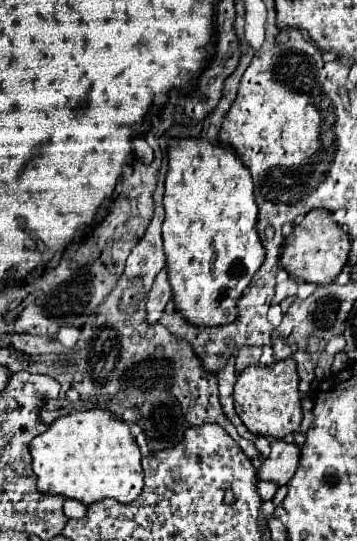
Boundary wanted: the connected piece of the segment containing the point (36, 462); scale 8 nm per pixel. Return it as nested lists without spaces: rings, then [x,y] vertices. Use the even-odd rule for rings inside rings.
[[[81,410],[59,416],[47,430],[29,444],[37,486],[47,494],[63,494],[83,504],[103,498],[133,502],[143,492],[141,450],[131,434],[131,426],[109,410]]]

